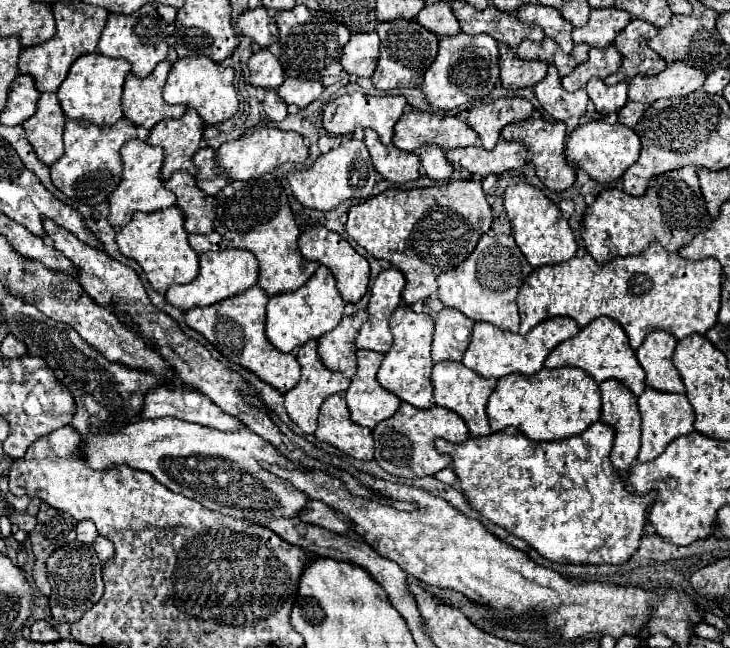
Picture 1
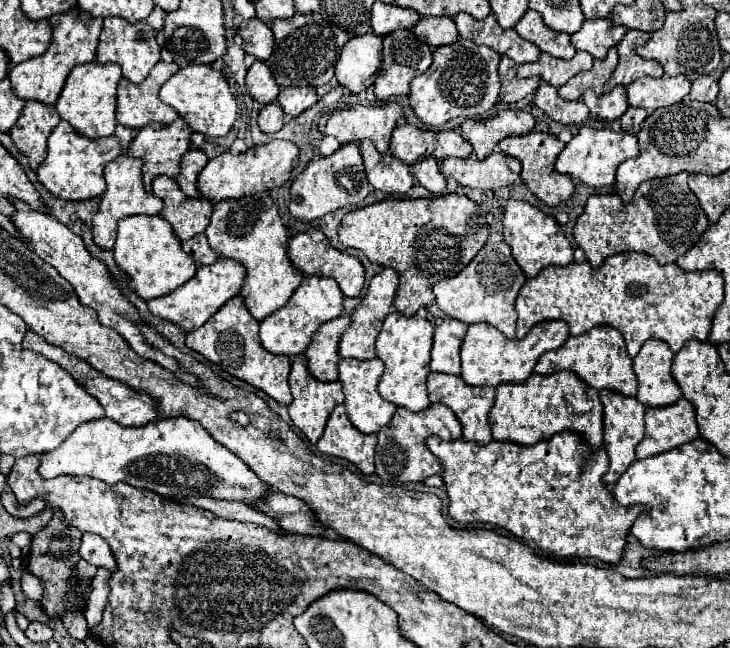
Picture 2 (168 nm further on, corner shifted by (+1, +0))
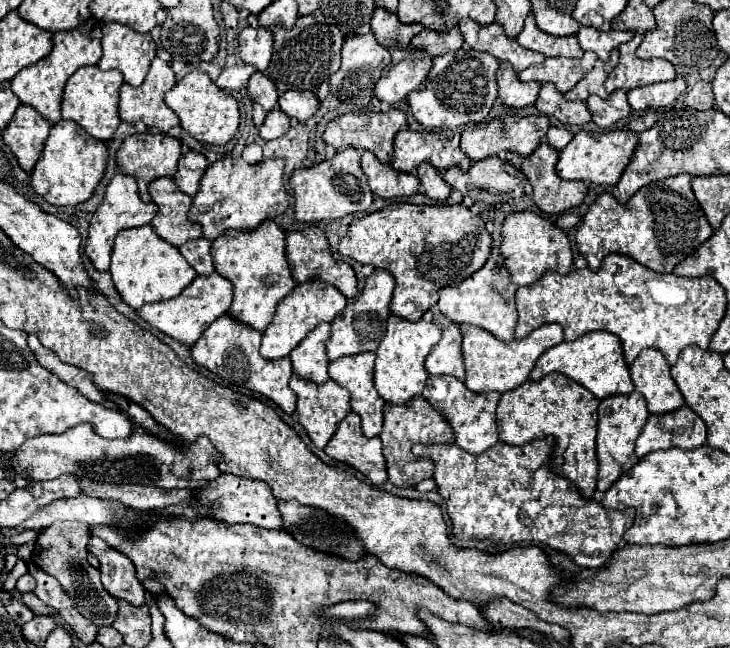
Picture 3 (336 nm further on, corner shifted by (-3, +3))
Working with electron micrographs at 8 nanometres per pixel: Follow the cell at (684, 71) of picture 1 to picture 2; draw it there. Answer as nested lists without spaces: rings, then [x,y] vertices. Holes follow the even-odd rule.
[[[660,76],[660,78],[640,78],[626,86],[628,104],[646,108],[654,112],[664,106],[672,106],[680,102],[690,92],[690,82],[684,76]]]

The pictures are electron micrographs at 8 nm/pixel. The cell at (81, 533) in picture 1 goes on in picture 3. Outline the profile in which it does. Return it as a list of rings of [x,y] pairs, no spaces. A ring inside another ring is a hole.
[[[90,537],[88,551],[100,561],[102,585],[110,595],[118,599],[126,599],[132,605],[144,605],[146,591],[134,579],[134,565],[126,555],[108,547],[98,537]]]

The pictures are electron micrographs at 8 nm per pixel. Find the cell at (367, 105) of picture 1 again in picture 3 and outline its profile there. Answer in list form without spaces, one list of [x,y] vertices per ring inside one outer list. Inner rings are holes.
[[[388,109],[388,111],[368,111],[368,113],[346,113],[336,119],[332,119],[326,125],[326,131],[322,135],[324,143],[332,145],[334,149],[344,149],[344,147],[356,147],[356,149],[366,149],[372,151],[380,161],[388,163],[392,159],[392,139],[394,135],[406,125],[406,113],[402,109]]]

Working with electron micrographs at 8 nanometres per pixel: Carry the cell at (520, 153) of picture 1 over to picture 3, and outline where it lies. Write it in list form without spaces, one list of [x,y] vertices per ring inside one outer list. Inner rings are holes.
[[[488,157],[484,161],[476,161],[470,165],[468,171],[460,171],[460,167],[450,167],[444,173],[444,181],[452,187],[458,189],[464,197],[470,197],[472,201],[484,201],[486,205],[494,205],[494,203],[502,203],[508,199],[518,199],[524,195],[524,185],[528,183],[526,175],[512,167],[510,163],[502,161],[500,157]]]

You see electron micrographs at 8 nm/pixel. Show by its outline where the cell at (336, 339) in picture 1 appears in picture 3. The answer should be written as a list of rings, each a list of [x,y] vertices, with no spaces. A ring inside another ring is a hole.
[[[320,323],[290,353],[292,367],[298,377],[314,383],[326,383],[330,379],[328,377],[330,359],[326,355],[328,335],[330,335],[330,323]]]

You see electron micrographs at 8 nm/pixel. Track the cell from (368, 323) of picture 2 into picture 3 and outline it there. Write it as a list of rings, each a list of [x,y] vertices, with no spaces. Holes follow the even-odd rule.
[[[376,271],[366,279],[364,289],[360,291],[358,297],[354,297],[344,313],[340,313],[334,321],[332,321],[332,337],[326,345],[326,355],[330,357],[330,361],[344,357],[344,355],[352,355],[352,353],[364,353],[364,351],[376,351],[376,347],[380,345],[380,339],[384,337],[384,327],[386,327],[386,319],[390,315],[390,301],[392,301],[392,291],[394,291],[394,277],[390,271]]]

